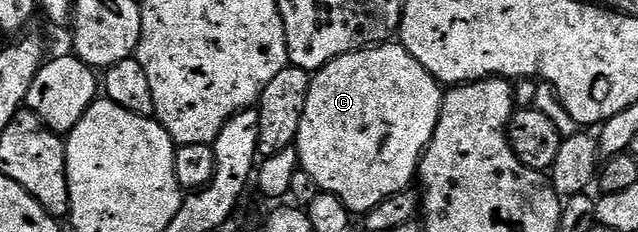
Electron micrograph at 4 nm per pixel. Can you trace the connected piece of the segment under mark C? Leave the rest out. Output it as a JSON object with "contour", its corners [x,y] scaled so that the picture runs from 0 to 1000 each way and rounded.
{"contour":[[[629,185],[614,190],[589,190],[585,203],[563,211],[560,228],[533,237],[527,254],[516,263],[506,297],[497,302],[487,328],[483,427],[476,444],[476,496],[470,513],[470,565],[467,569],[464,638],[472,741],[489,754],[489,772],[498,793],[503,828],[519,832],[531,849],[542,884],[542,897],[555,927],[561,927],[561,918],[563,927],[572,927],[580,905],[588,901],[597,866],[608,858],[608,841],[644,810],[646,789],[643,789],[643,776],[646,784],[650,776],[655,707],[661,698],[661,664],[674,629],[674,603],[683,565],[683,530],[690,513],[693,422],[696,414],[694,371]]]}

